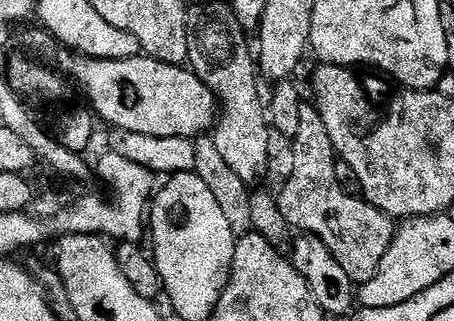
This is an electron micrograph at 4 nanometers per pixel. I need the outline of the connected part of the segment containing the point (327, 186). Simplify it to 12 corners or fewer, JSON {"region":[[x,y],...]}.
{"region":[[301,106],[277,192],[296,233],[319,236],[356,286],[397,228],[341,190],[335,147]]}

